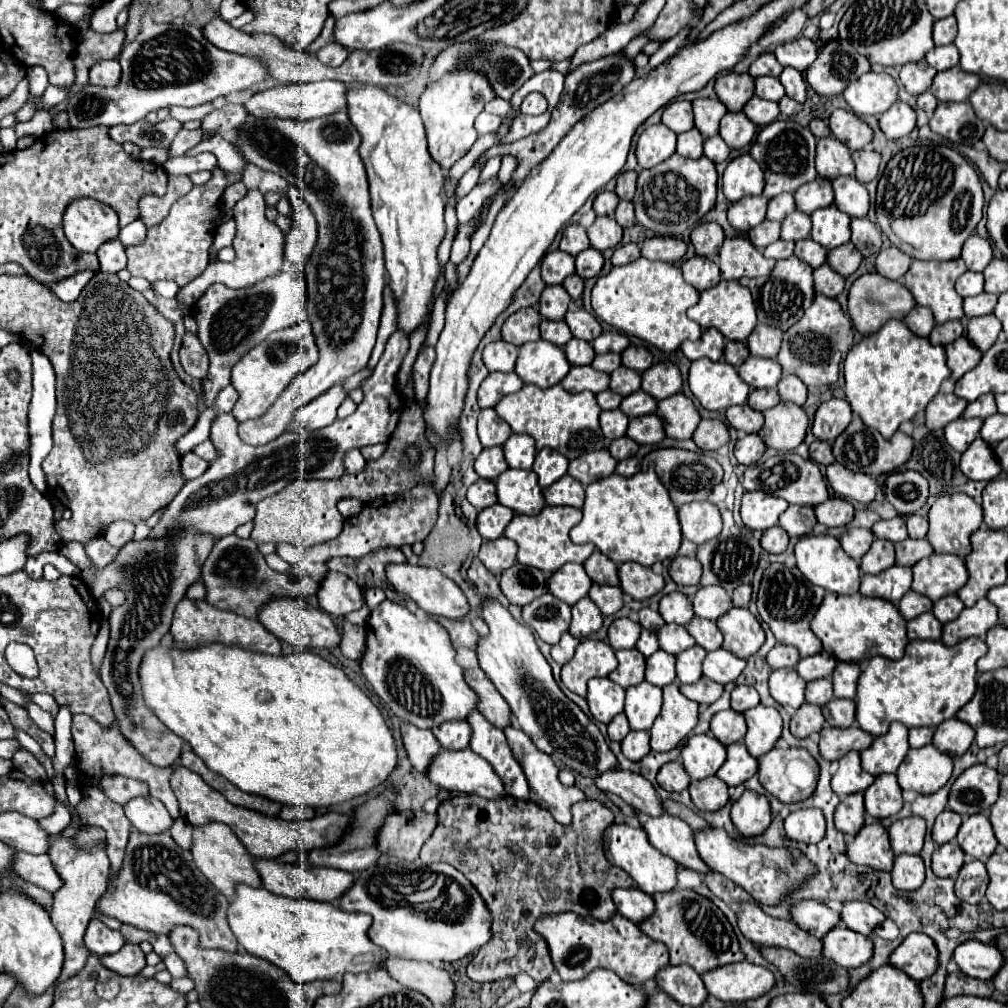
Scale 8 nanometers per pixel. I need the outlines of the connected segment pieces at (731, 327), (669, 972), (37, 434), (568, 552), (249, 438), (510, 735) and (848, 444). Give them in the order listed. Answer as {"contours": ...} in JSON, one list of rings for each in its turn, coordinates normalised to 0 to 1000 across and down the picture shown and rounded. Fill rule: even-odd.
{"contours":[[[[715,279],[711,285],[697,289],[693,295],[693,301],[684,305],[682,313],[684,316],[691,318],[697,326],[709,324],[713,330],[717,330],[725,338],[739,338],[751,322],[751,311],[745,297],[745,289],[737,285],[733,279]]],[[[662,957],[650,967],[652,977],[676,997],[691,999],[701,991],[695,967],[684,957]]],[[[31,348],[33,356],[33,396],[29,404],[29,432],[31,432],[31,457],[29,457],[29,475],[33,481],[41,487],[47,489],[47,477],[43,469],[43,455],[51,447],[51,418],[55,414],[55,368],[51,358],[41,350],[41,348]]],[[[543,501],[535,511],[531,513],[521,513],[521,511],[511,511],[507,519],[501,525],[501,533],[509,535],[515,541],[513,547],[513,557],[521,559],[523,563],[533,563],[541,568],[549,568],[561,559],[580,559],[584,551],[590,547],[590,541],[580,539],[580,541],[570,541],[564,533],[564,527],[568,521],[576,517],[576,505],[570,503],[547,503]]],[[[340,110],[307,120],[251,118],[247,122],[245,118],[235,128],[233,148],[259,168],[263,168],[263,156],[269,156],[267,170],[275,170],[299,188],[316,221],[314,249],[311,249],[311,257],[301,269],[305,279],[305,316],[316,344],[316,358],[291,376],[267,410],[259,416],[237,420],[239,438],[251,443],[269,439],[283,430],[297,404],[358,368],[368,354],[380,307],[382,263],[378,235],[366,209],[366,184],[354,154],[354,142],[358,142],[358,136]]],[[[501,721],[501,731],[503,731],[503,737],[509,745],[509,751],[515,755],[515,759],[519,761],[519,767],[523,771],[523,777],[525,777],[525,783],[527,783],[527,795],[541,801],[555,816],[564,816],[566,814],[566,799],[580,793],[578,785],[572,783],[572,781],[561,781],[555,773],[553,773],[553,759],[549,757],[549,753],[545,749],[541,749],[539,745],[535,745],[533,741],[529,741],[529,737],[525,735],[525,731],[513,723],[513,721]]],[[[846,412],[846,418],[842,420],[842,424],[828,436],[826,439],[826,451],[828,457],[834,459],[836,463],[850,467],[850,469],[858,469],[864,473],[872,473],[872,471],[880,471],[888,465],[892,465],[894,461],[900,459],[900,455],[904,453],[906,447],[906,436],[894,428],[890,428],[884,436],[878,436],[872,428],[860,424],[850,412]]]]}

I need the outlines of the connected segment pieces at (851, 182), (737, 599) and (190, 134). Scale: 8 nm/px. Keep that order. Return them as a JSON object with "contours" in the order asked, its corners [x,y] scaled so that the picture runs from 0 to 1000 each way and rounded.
{"contours":[[[[830,176],[826,178],[828,203],[838,209],[842,215],[860,215],[862,209],[862,191],[856,182],[848,176]]],[[[735,580],[727,586],[727,602],[741,602],[745,596],[745,580]]],[[[180,128],[176,132],[176,138],[172,140],[170,148],[168,148],[168,157],[178,156],[182,154],[184,150],[188,150],[189,146],[193,146],[201,136],[201,128],[191,128],[191,130],[186,130],[186,128]]]]}

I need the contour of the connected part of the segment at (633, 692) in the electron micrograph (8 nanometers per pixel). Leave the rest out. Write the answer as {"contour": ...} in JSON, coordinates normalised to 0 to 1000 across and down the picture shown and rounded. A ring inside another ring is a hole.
{"contour":[[[638,676],[622,684],[620,709],[628,725],[646,723],[650,711],[656,705],[656,684]]]}

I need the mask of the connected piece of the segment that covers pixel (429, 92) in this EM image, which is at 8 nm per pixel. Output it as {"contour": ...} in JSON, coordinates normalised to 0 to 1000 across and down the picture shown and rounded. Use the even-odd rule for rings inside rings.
{"contour":[[[469,70],[445,72],[441,74],[441,78],[436,78],[434,82],[430,82],[430,86],[422,88],[416,98],[416,112],[424,128],[426,154],[438,164],[439,170],[445,170],[445,166],[469,146],[473,138],[469,120],[479,110],[479,104],[489,96],[491,94],[489,90],[485,90],[481,76],[469,74]]]}

